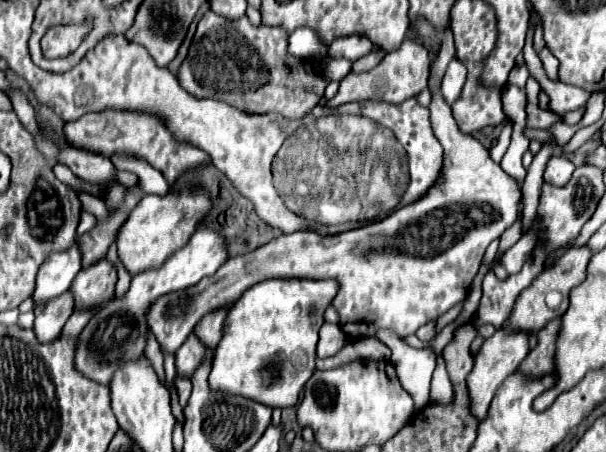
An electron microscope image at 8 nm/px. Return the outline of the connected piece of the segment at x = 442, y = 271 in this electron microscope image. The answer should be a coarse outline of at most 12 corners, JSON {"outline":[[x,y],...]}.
{"outline":[[451,107],[427,195],[339,235],[281,235],[151,303],[175,353],[273,277],[337,279],[351,339],[463,301],[521,187]]}

